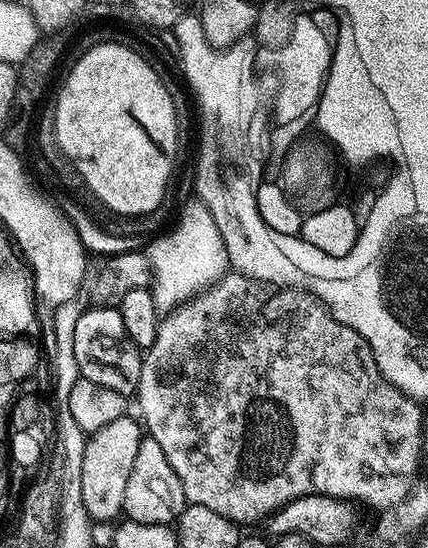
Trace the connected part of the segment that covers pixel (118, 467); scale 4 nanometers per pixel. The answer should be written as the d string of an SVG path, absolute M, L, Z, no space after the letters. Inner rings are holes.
M130 417L112 420L112 424L104 424L100 432L85 439L83 471L80 472L81 495L87 516L95 523L110 522L122 514L124 488L128 488L128 476L132 476L132 464L136 461L136 452L140 452L140 444L144 437L139 419Z

